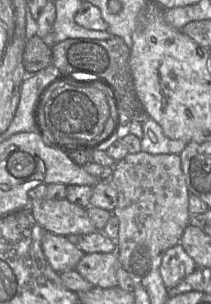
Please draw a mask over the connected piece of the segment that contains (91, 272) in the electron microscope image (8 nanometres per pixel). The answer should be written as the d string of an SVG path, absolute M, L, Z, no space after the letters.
M117 252L85 253L75 270L94 287L111 288L118 286L116 271L120 267Z

